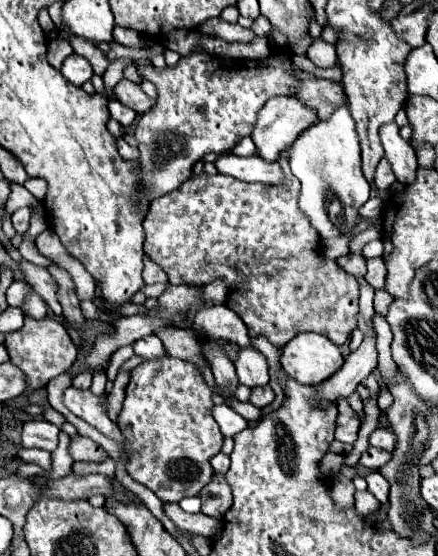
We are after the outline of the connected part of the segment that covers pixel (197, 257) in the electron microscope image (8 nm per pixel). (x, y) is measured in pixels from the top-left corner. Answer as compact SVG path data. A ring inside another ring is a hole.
M282 150L276 160L284 172L282 186L244 184L216 174L190 178L174 192L156 198L144 218L144 254L168 274L170 284L204 286L214 280L224 280L228 286L226 306L242 318L250 338L266 336L274 346L282 348L300 332L316 332L330 338L336 346L342 346L358 324L360 284L354 276L342 272L336 260L322 256L318 232L298 212L300 184L288 168L288 158L288 150Z

